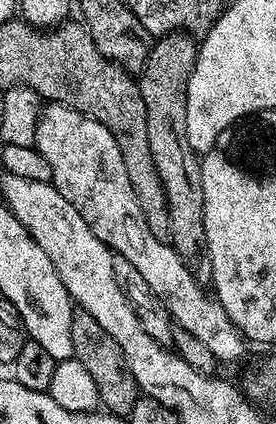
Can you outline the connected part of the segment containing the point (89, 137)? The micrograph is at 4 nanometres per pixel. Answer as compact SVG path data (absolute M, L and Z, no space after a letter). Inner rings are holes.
M49 103L44 106L37 124L35 148L51 166L52 184L83 215L87 227L95 231L97 238L116 256L127 259L131 267L143 275L147 287L163 299L176 328L191 331L200 339L219 363L237 361L245 353L246 338L231 323L227 311L217 302L216 296L207 292L206 286L191 275L185 261L173 250L169 241L160 241L151 235L147 219L143 219L143 207L135 199L131 179L127 179L127 166L123 164L123 151L115 143L115 135L86 113L66 105Z

